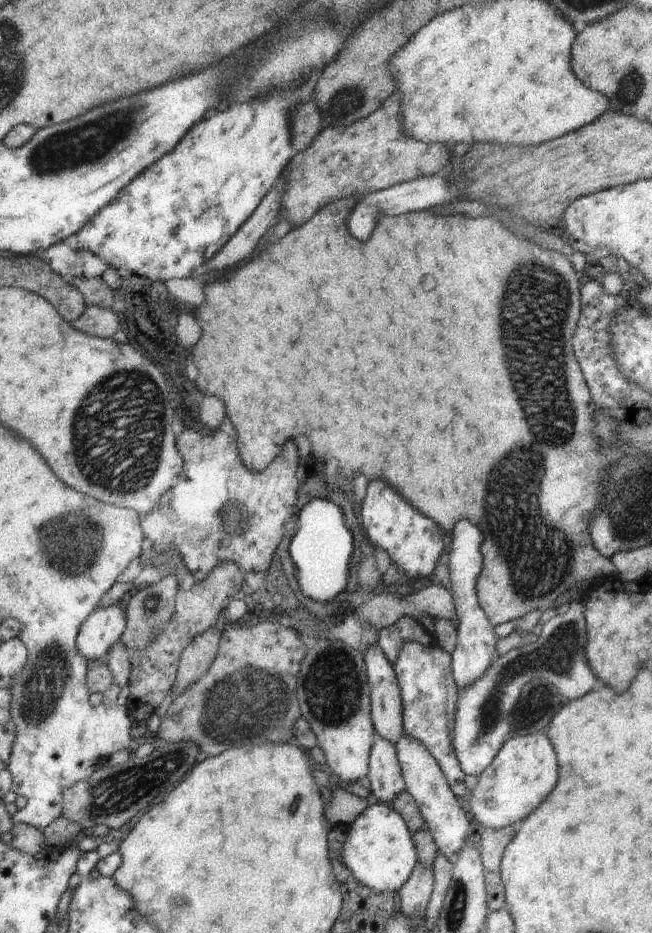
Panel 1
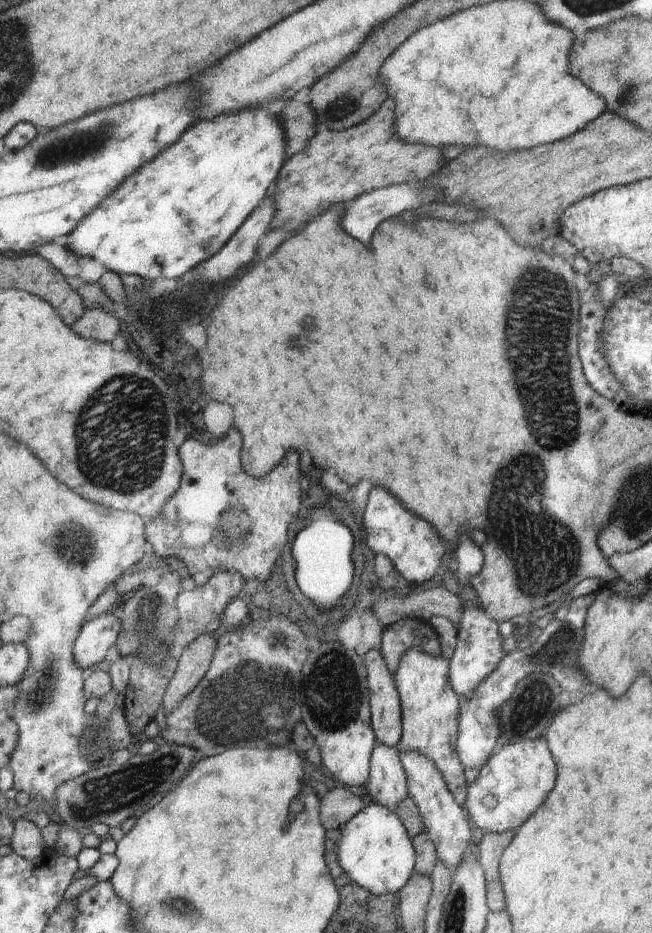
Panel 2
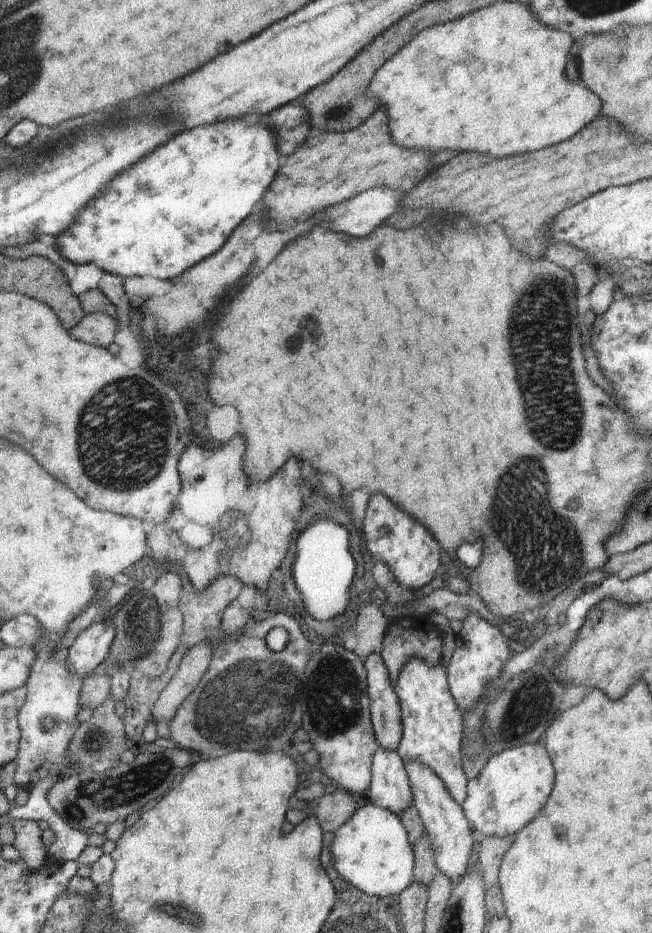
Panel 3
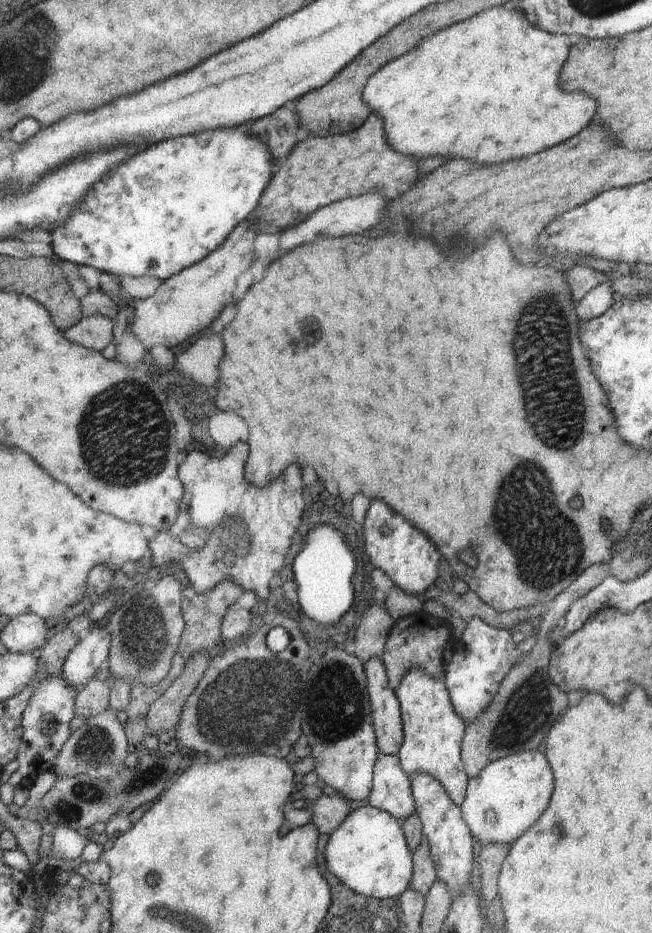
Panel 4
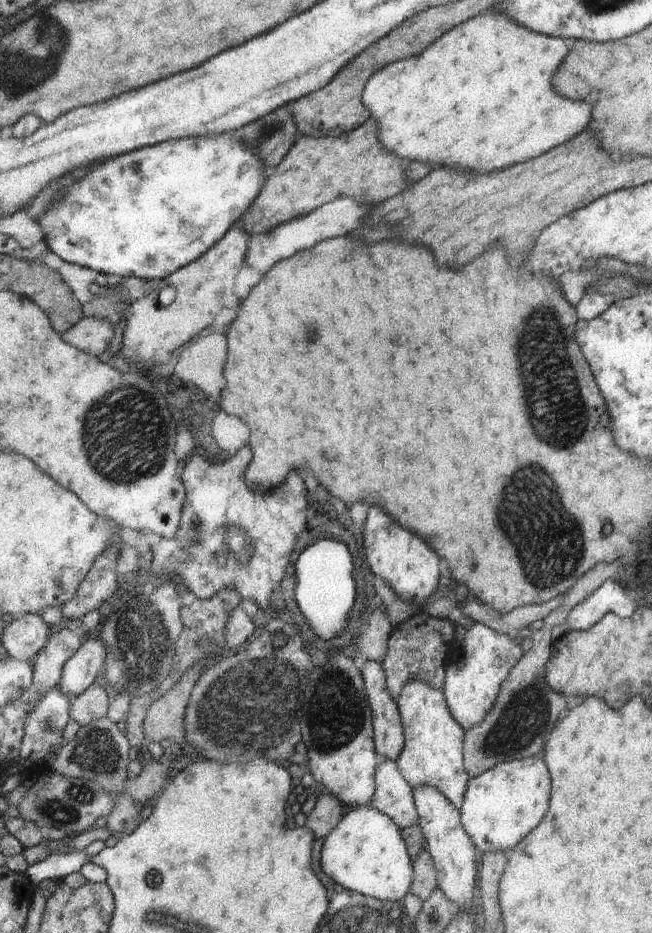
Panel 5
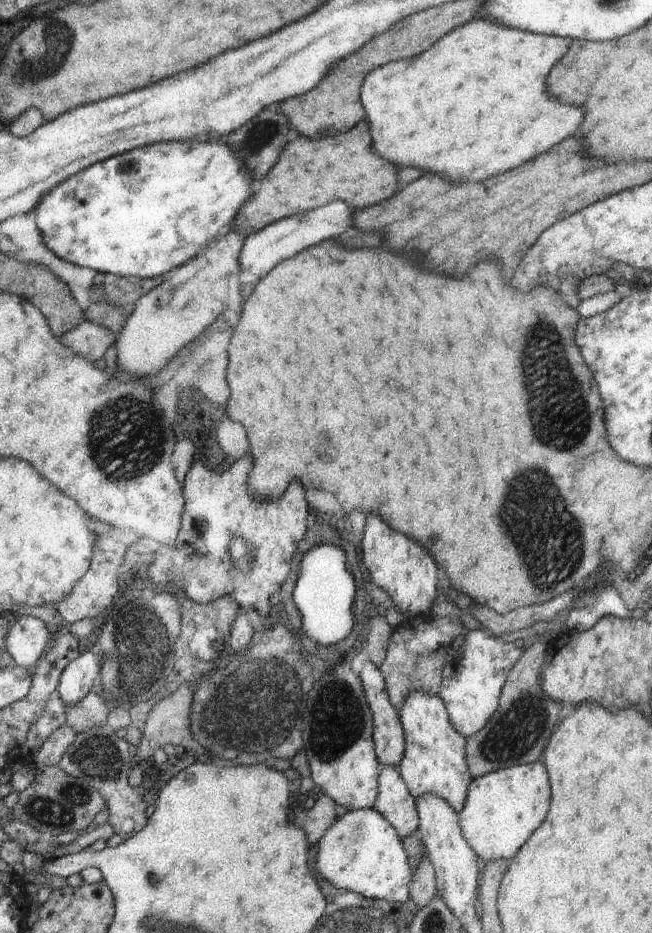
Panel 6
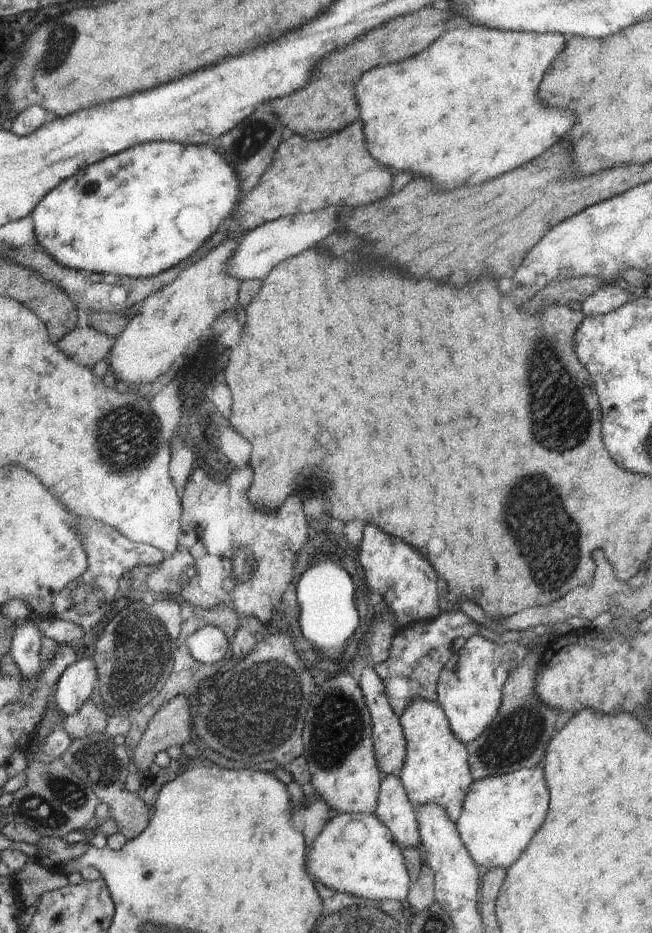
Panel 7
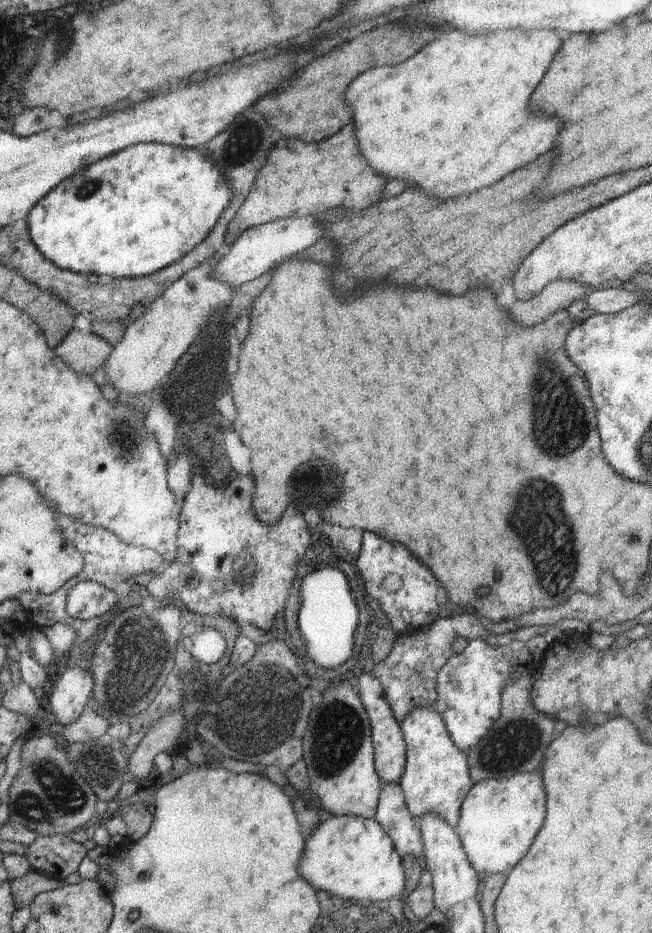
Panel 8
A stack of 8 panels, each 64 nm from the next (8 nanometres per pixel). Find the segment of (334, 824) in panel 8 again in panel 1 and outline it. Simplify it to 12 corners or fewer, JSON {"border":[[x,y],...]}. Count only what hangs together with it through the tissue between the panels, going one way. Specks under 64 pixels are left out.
{"border":[[379,802],[348,827],[342,864],[376,892],[418,863],[402,816]]}

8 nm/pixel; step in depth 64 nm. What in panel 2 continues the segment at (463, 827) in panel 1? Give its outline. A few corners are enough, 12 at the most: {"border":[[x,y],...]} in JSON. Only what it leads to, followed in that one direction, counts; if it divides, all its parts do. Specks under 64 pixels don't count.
{"border":[[399,750],[437,860],[455,871],[472,844],[465,809],[432,760]]}

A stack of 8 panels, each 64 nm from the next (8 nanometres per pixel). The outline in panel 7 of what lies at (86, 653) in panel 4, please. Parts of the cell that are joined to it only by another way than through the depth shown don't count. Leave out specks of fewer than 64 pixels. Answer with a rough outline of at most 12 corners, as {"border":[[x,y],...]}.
{"border":[[81,657],[64,669],[50,703],[62,718],[90,698],[98,671]]}

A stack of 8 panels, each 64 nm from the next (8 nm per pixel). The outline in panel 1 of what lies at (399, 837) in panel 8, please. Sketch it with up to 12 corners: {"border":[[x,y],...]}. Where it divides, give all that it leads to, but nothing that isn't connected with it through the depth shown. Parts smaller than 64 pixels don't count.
{"border":[[374,735],[370,792],[394,802],[406,792],[395,746]]}

